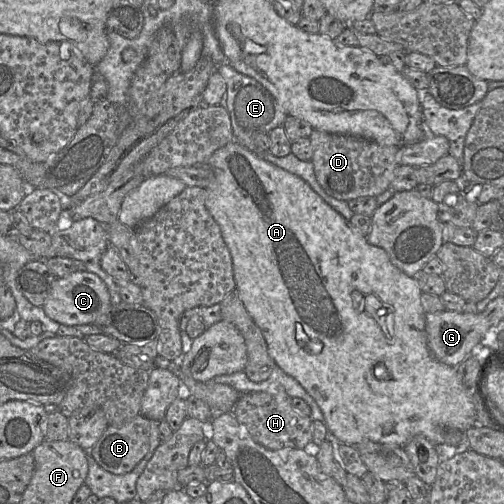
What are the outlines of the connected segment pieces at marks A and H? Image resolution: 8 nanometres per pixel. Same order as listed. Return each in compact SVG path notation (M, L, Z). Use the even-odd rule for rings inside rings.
M232 140L216 150L207 161L213 178L205 188L206 206L218 224L230 252L235 286L239 296L260 328L270 355L283 371L295 378L321 409L327 429L341 443L354 446L361 442L377 442L403 446L416 435L423 435L435 446L456 446L457 453L469 449L466 431L476 426L472 391L463 384L456 367L437 361L427 345L426 313L422 307L417 277L410 277L393 265L386 251L371 245L341 214L328 205L302 178L275 166Z
M285 392L242 393L232 409L232 414L247 428L255 442L269 450L304 449L312 439L312 419L309 416L299 416L291 406L291 397Z

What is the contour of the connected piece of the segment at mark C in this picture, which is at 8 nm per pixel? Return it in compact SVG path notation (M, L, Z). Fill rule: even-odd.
M87 270L73 272L57 278L52 285L48 298L42 306L46 315L61 325L98 325L111 309L110 295L104 281Z

